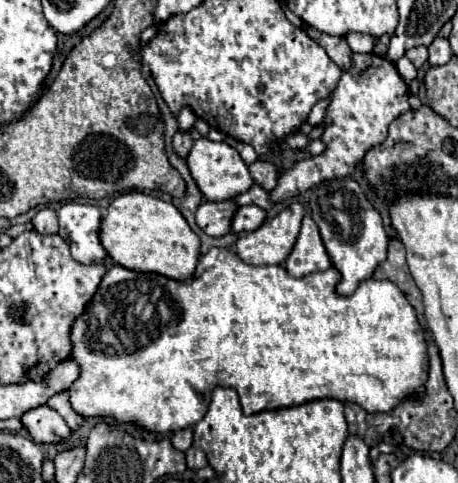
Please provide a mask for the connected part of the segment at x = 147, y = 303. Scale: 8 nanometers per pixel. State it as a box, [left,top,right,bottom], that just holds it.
[71,248,429,432]

